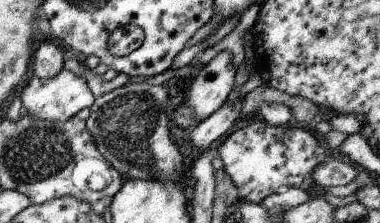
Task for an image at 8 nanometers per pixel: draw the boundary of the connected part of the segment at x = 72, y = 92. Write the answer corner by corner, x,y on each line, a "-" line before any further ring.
62,68
51,78
33,76
22,91
21,105
28,110
33,118
42,118
43,121
55,122
67,120
77,115
80,110
89,108
95,100
90,86
82,76
77,76
72,70

